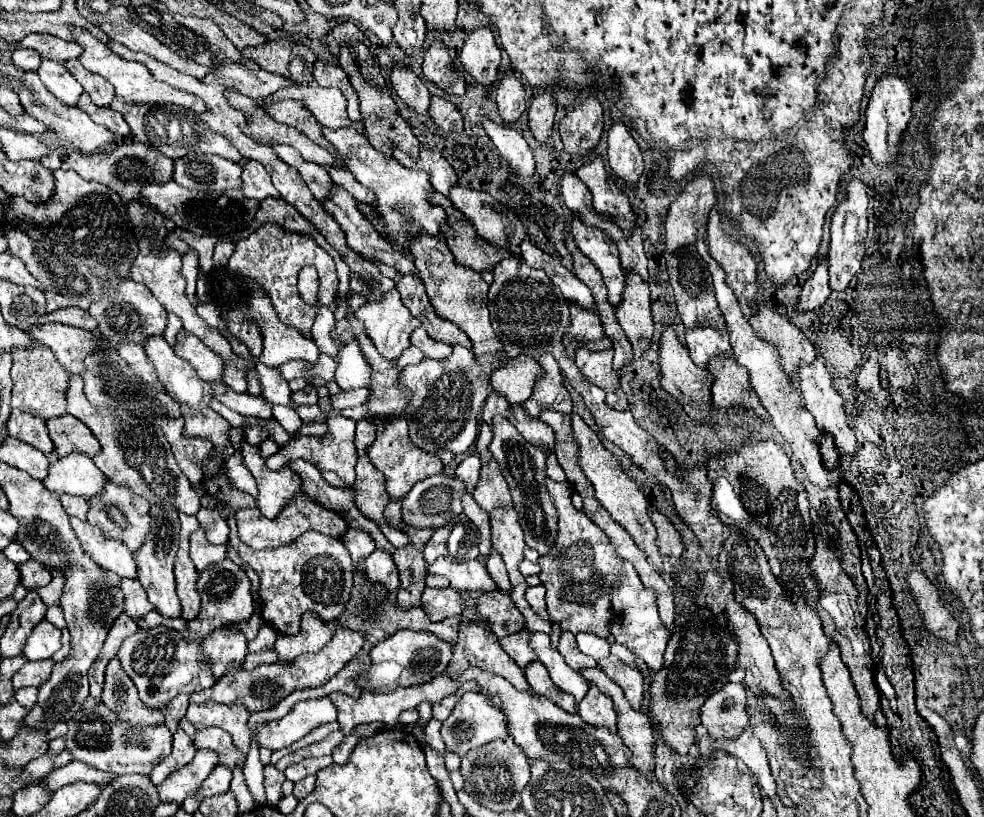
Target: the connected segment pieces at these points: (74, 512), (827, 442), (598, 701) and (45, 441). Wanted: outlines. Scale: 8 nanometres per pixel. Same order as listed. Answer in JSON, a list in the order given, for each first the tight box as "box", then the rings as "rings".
[{"box":[61,494,89,520],"rings":[[[61,494],[61,504],[63,504],[63,508],[65,508],[65,512],[69,516],[75,516],[79,520],[85,520],[85,514],[87,514],[87,508],[89,508],[87,506],[87,500],[73,498],[69,494]]]},{"box":[819,436,841,470],"rings":[[[821,436],[821,438],[819,438],[819,450],[821,450],[823,464],[825,464],[827,470],[833,470],[833,468],[837,468],[837,466],[841,464],[841,462],[839,462],[839,452],[837,452],[831,436]]]},{"box":[579,686,617,732],"rings":[[[595,686],[589,688],[587,696],[579,702],[579,716],[593,726],[603,726],[609,732],[617,732],[617,716],[609,696],[601,694]]]},{"box":[7,408,53,454],"rings":[[[15,408],[11,412],[11,418],[7,420],[7,432],[13,438],[23,440],[23,442],[35,446],[37,450],[41,450],[45,454],[49,454],[53,450],[53,442],[49,440],[45,420],[33,416],[29,412],[21,412],[19,408]]]}]

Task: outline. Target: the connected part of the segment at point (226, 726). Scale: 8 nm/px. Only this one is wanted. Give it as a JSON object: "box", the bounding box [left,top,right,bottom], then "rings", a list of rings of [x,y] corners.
{"box":[185,704,251,752],"rings":[[[189,704],[185,718],[193,722],[195,728],[207,728],[207,726],[219,726],[225,732],[231,734],[235,746],[241,746],[241,752],[249,752],[249,740],[251,732],[247,730],[249,714],[239,704],[225,706],[225,704]]]}

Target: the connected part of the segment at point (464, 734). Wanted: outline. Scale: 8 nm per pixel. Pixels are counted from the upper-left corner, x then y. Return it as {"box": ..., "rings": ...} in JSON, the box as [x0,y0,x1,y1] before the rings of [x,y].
{"box":[441,692,509,758],"rings":[[[465,692],[463,700],[459,700],[459,704],[449,714],[449,718],[443,722],[441,736],[445,740],[447,750],[455,752],[457,756],[463,758],[469,750],[479,748],[479,746],[493,742],[493,740],[505,740],[509,734],[507,734],[505,716],[497,708],[493,708],[489,704],[489,700],[485,700],[485,696],[481,696],[479,692]]]}

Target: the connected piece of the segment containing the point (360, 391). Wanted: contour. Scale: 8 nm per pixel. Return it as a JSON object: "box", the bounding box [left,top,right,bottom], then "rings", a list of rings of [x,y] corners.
{"box":[331,388,371,410],"rings":[[[355,388],[349,392],[341,392],[337,396],[331,396],[333,406],[337,410],[345,410],[345,408],[355,408],[359,404],[367,404],[371,400],[371,390],[367,388]]]}

